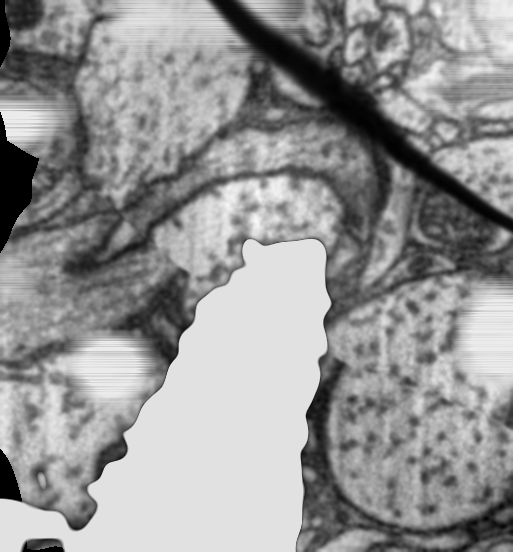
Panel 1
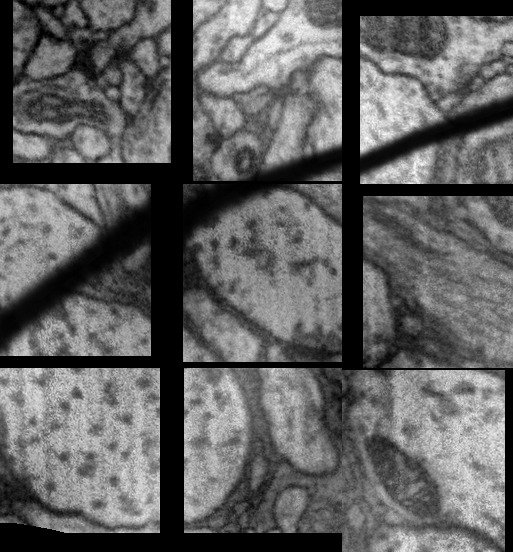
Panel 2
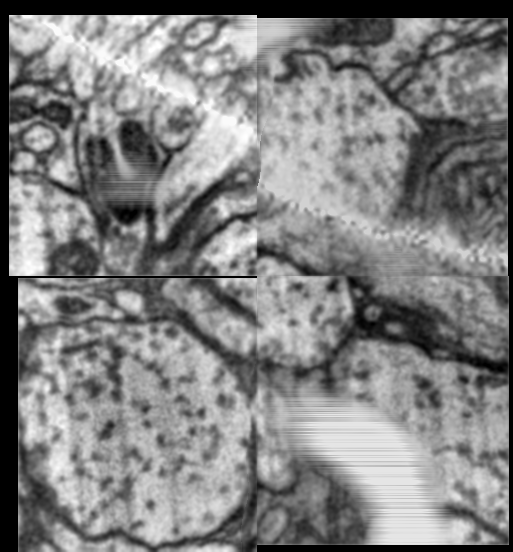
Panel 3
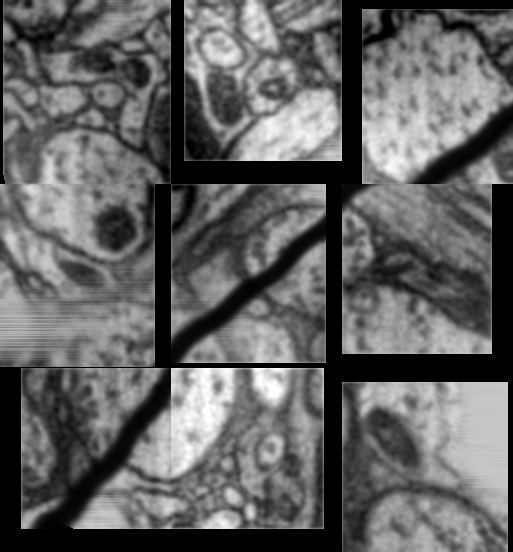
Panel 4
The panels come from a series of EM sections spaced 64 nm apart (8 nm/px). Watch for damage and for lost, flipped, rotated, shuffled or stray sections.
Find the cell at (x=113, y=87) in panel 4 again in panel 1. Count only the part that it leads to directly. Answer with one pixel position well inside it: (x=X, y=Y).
(x=394, y=108)

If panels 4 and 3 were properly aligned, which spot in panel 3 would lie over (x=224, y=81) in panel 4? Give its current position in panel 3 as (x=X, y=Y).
(x=133, y=127)

